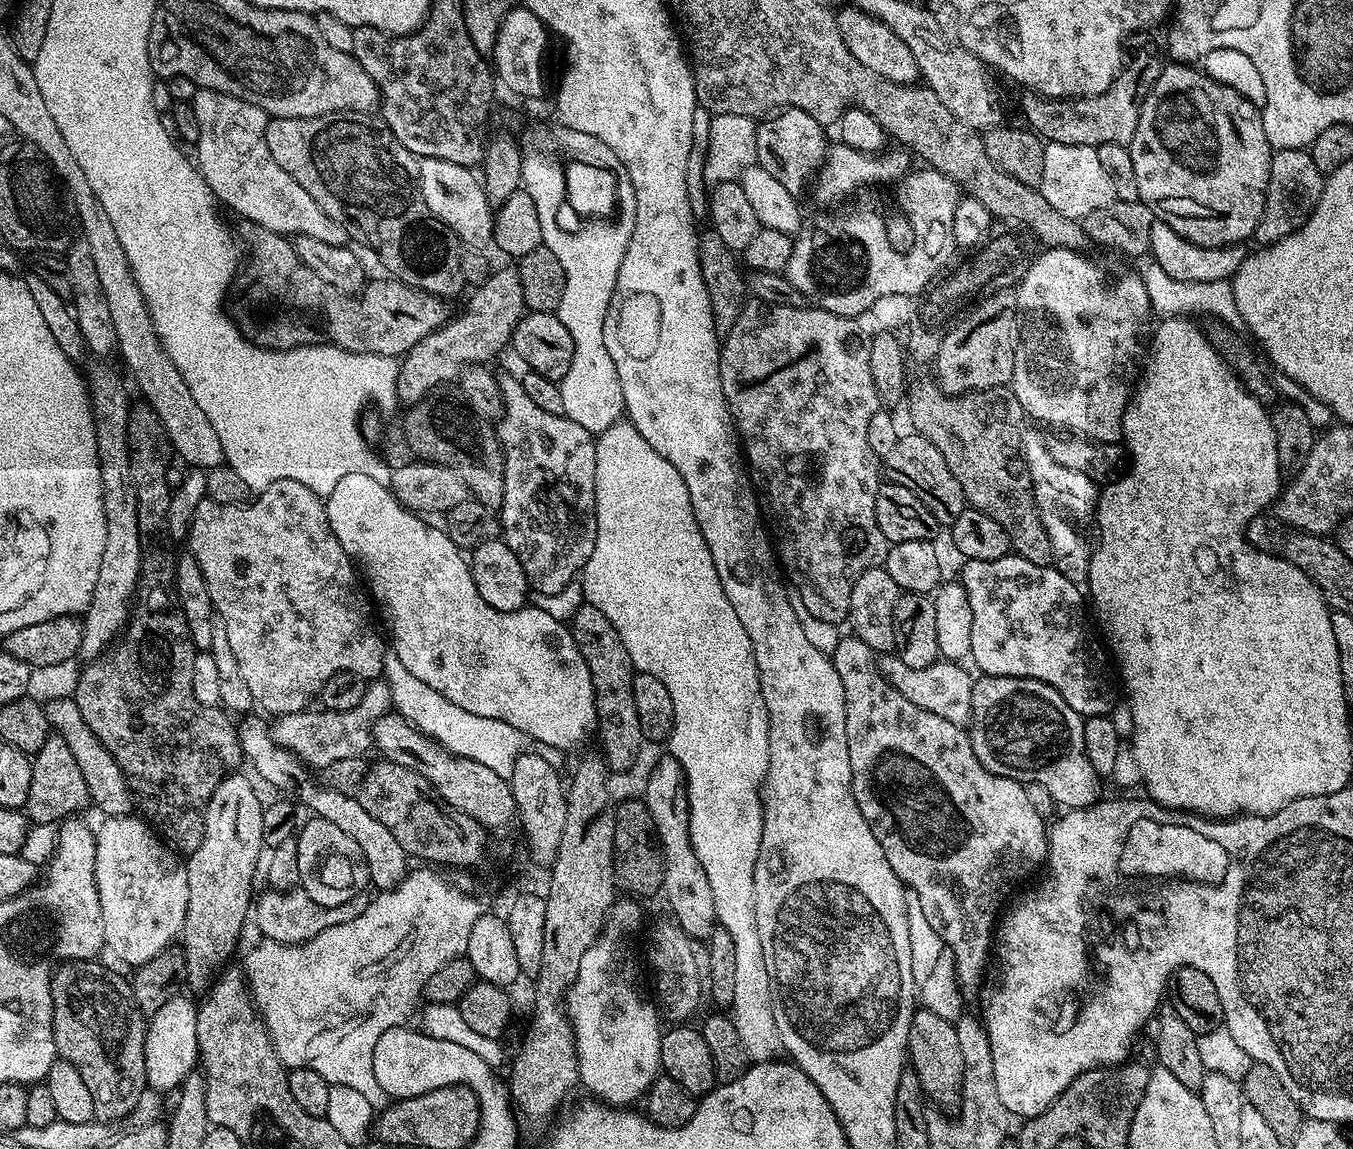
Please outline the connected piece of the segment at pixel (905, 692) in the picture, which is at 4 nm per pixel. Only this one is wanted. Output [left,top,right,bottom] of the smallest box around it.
[878,654,972,726]

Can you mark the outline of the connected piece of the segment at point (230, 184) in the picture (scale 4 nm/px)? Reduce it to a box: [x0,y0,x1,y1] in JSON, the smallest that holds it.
[190,88,349,246]

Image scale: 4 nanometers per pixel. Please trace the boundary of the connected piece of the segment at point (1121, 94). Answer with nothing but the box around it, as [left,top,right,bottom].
[1020,66,1157,149]

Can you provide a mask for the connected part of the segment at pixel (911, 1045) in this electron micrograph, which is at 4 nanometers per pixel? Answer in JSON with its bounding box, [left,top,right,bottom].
[906,1006,964,1106]

